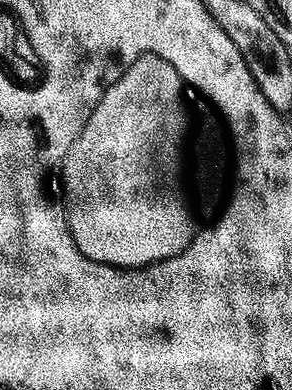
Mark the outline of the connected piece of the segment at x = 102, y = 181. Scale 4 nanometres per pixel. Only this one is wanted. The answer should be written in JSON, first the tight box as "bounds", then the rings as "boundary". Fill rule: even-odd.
{"bounds":[60,57,190,265],"boundary":[[[142,57],[134,69],[124,71],[124,75],[102,93],[96,107],[102,105],[112,111],[114,147],[100,147],[100,153],[90,157],[94,161],[84,161],[94,163],[92,171],[60,171],[62,189],[66,192],[66,222],[74,242],[88,259],[105,265],[109,262],[138,265],[138,261],[154,261],[154,257],[184,251],[190,239],[190,217],[186,217],[186,209],[182,209],[178,180],[174,178],[178,137],[182,137],[182,101],[178,101],[178,77],[174,77],[174,69],[170,69],[166,61],[158,61],[158,57]]]}

